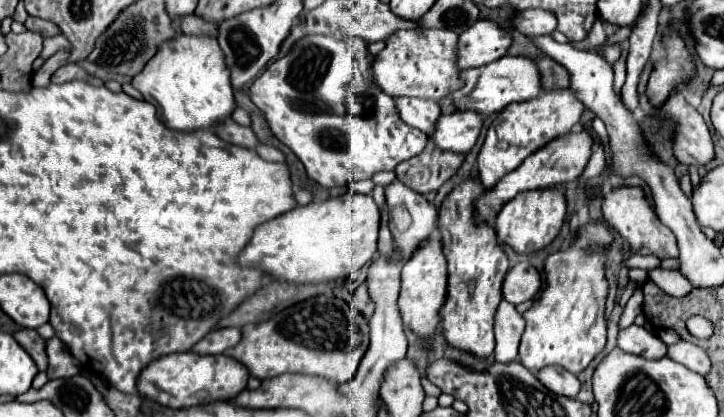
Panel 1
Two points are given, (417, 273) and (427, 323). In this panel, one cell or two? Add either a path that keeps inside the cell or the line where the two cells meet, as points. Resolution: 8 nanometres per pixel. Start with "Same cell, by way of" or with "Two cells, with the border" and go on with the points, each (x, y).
Same cell, by way of (426, 298)

